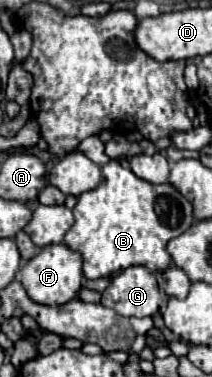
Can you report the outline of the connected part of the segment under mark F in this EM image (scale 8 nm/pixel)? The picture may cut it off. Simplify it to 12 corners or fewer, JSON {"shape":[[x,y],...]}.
{"shape":[[48,245],[22,269],[32,301],[66,305],[82,287],[82,255]]}

